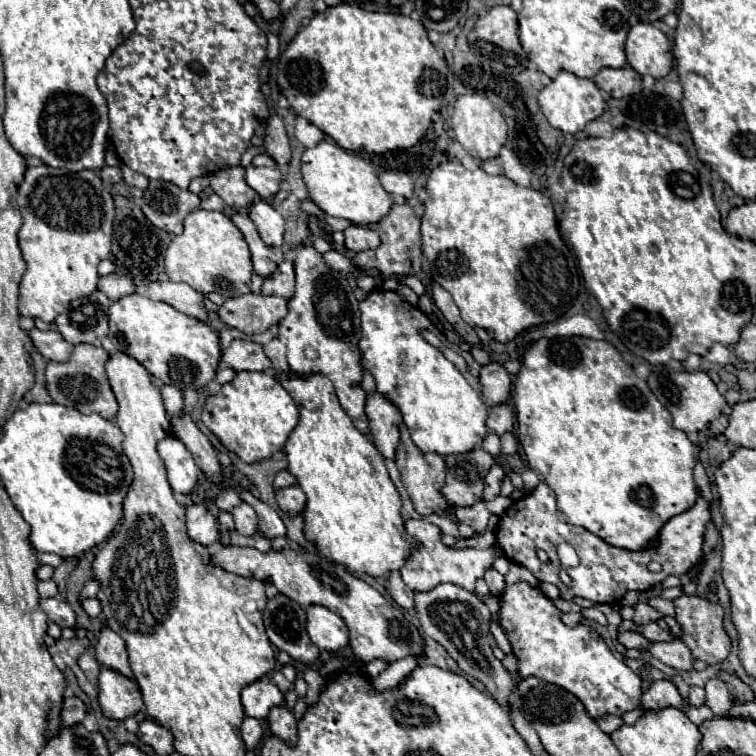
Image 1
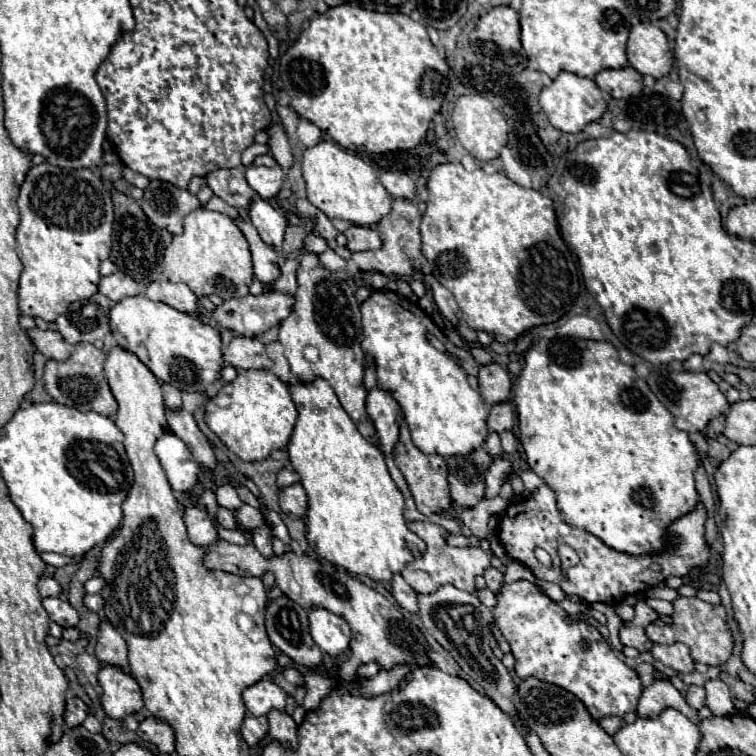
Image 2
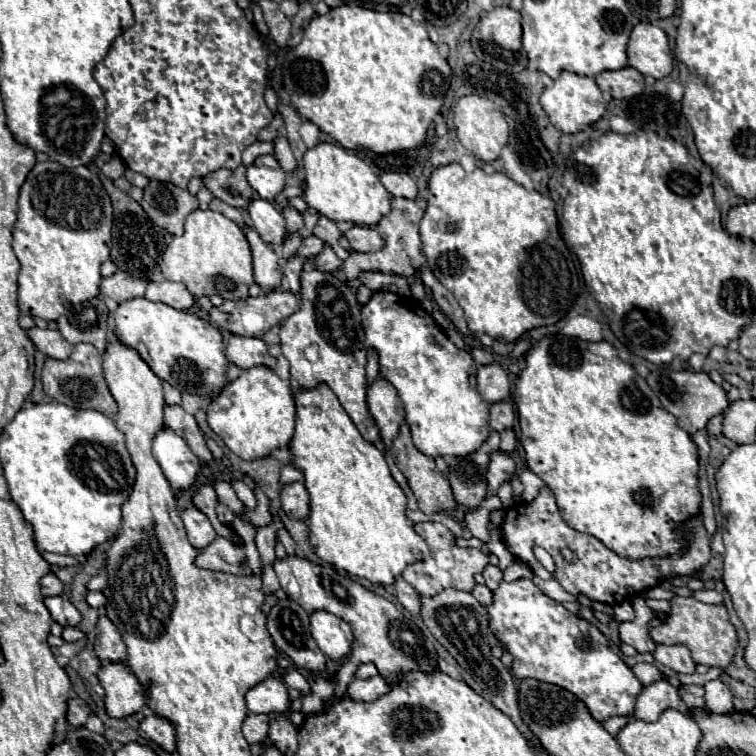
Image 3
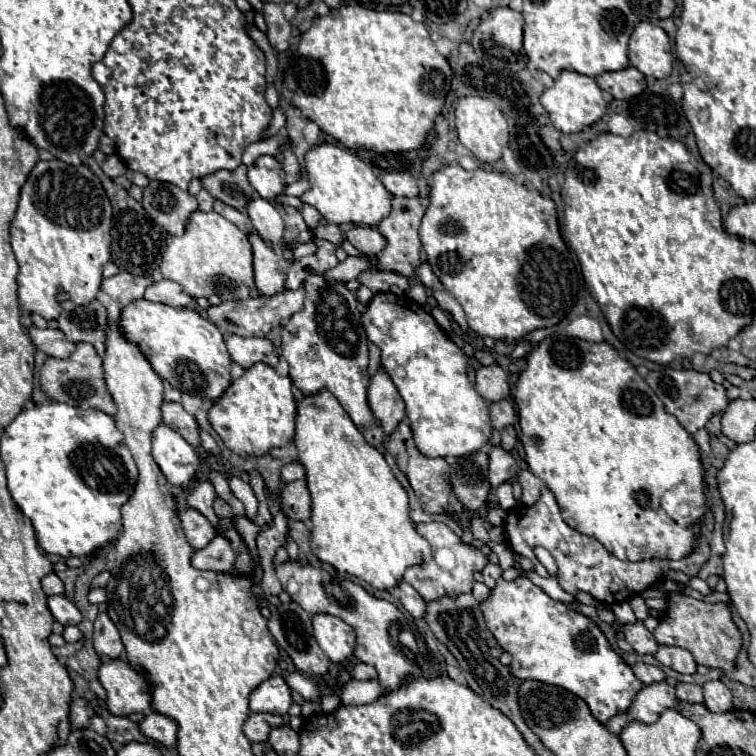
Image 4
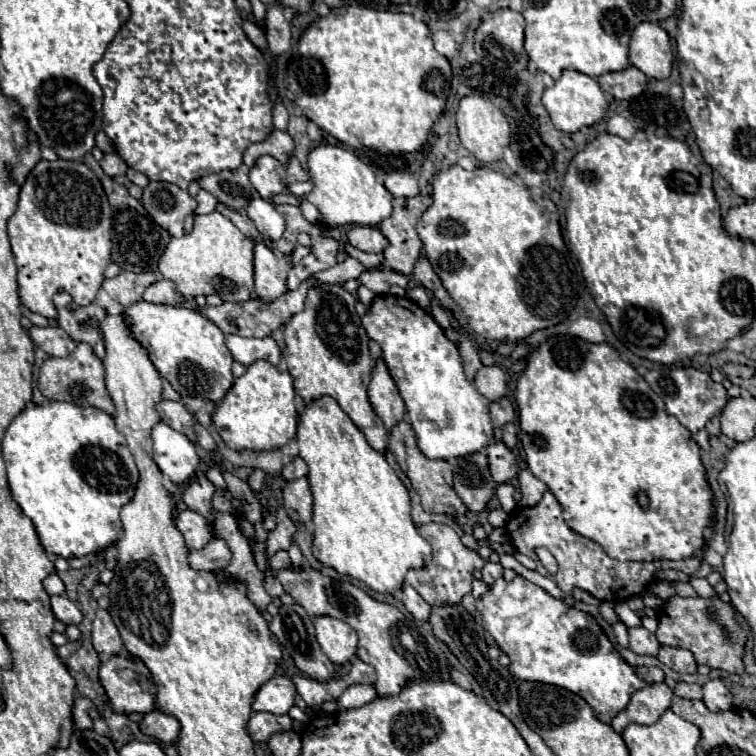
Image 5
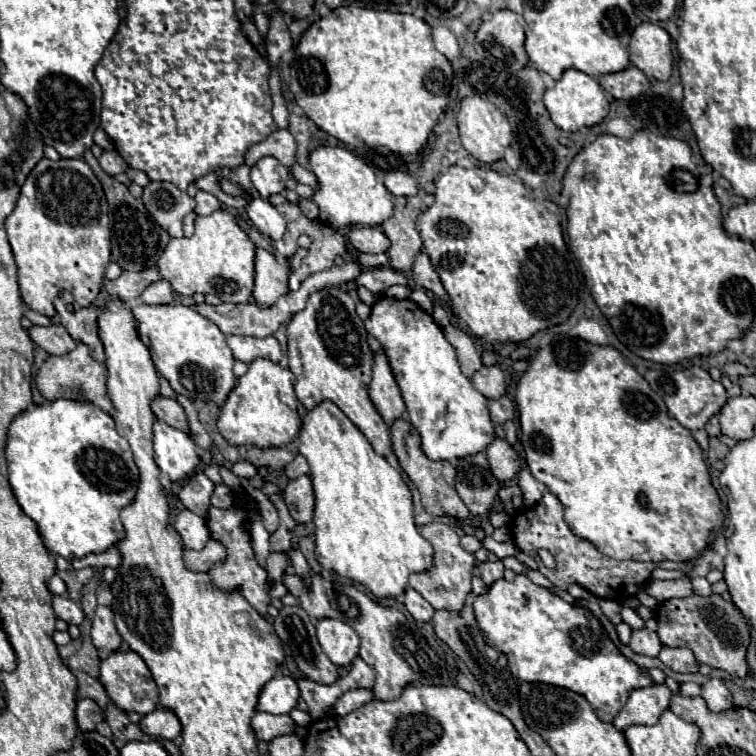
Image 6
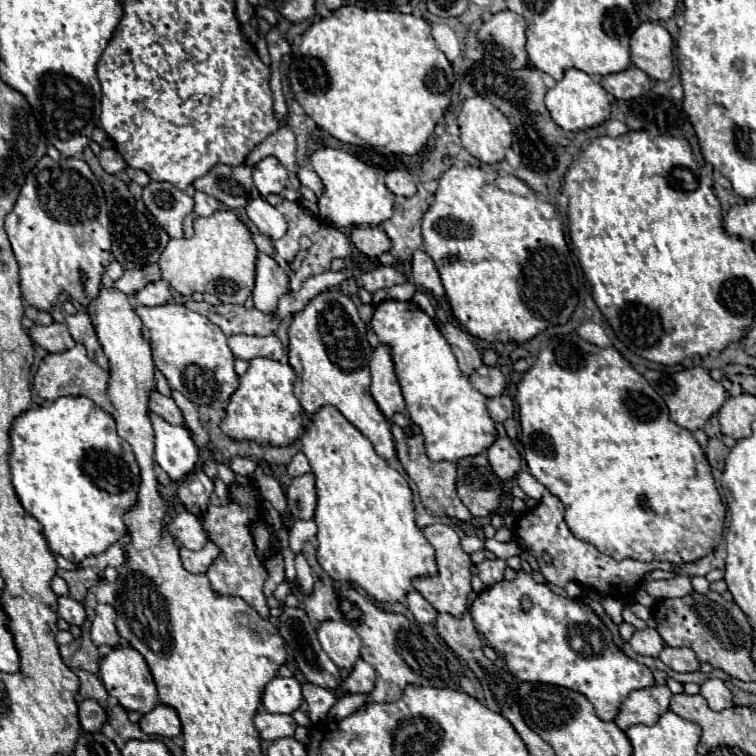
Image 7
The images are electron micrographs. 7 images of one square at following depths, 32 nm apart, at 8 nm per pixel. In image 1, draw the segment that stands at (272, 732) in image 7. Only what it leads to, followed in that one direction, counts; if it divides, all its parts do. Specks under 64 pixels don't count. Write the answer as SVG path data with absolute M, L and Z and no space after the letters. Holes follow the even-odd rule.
M246 716L244 722L242 722L240 732L242 732L242 740L244 740L246 748L252 750L262 740L262 736L264 736L264 724L260 720L256 720L256 718Z

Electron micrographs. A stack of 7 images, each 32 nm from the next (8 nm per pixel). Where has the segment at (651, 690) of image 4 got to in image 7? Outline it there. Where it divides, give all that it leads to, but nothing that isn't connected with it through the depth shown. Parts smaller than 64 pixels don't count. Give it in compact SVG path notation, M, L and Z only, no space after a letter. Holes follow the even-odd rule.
M650 686L632 692L614 720L620 730L628 730L632 724L646 724L652 726L658 718L669 710L673 694L668 686Z

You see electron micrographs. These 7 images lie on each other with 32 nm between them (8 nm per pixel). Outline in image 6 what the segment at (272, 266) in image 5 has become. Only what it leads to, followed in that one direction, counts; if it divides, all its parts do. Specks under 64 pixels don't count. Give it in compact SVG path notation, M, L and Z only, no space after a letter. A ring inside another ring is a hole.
M256 252L256 286L254 302L260 308L270 308L288 292L288 270L278 264L272 252Z

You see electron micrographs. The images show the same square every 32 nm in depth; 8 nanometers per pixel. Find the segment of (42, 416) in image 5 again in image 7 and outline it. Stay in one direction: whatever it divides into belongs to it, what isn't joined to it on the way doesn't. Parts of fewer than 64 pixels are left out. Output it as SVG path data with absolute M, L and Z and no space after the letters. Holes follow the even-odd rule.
M62 396L40 408L20 414L10 430L12 484L24 506L44 526L44 536L54 554L62 554L70 562L82 562L88 556L106 552L126 532L124 514L138 500L140 468L130 444L118 436L116 422L86 396Z

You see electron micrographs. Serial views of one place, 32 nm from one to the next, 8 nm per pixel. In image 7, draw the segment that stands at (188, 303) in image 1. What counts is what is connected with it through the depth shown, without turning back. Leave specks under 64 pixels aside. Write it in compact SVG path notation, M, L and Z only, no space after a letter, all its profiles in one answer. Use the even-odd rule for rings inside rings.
M166 280L152 282L134 294L134 302L138 302L140 306L162 306L170 302L170 298L170 284Z

